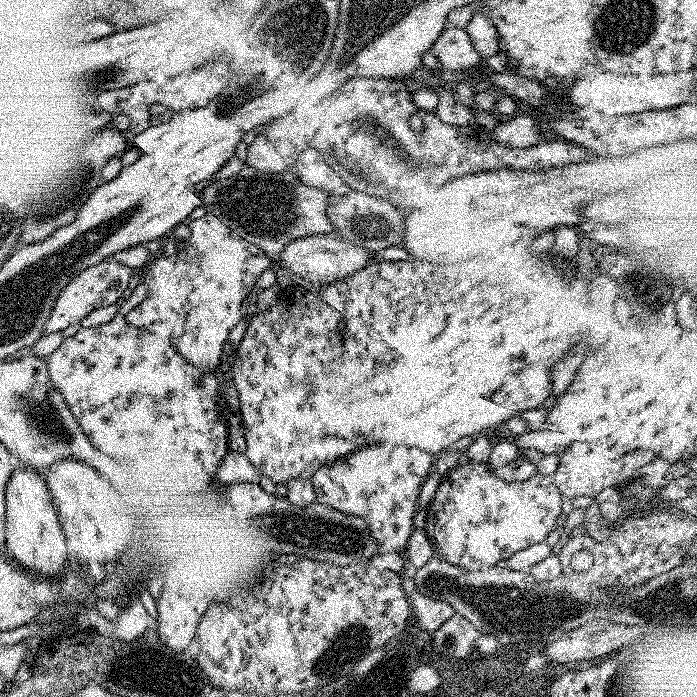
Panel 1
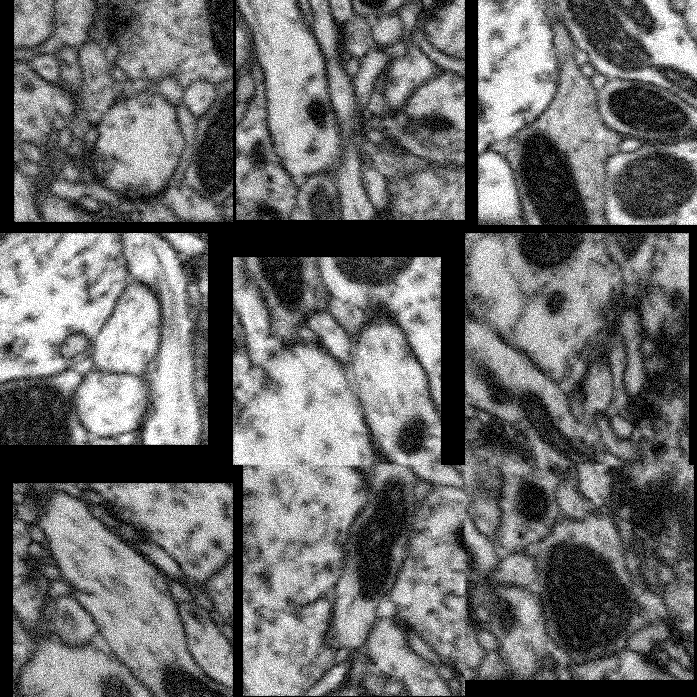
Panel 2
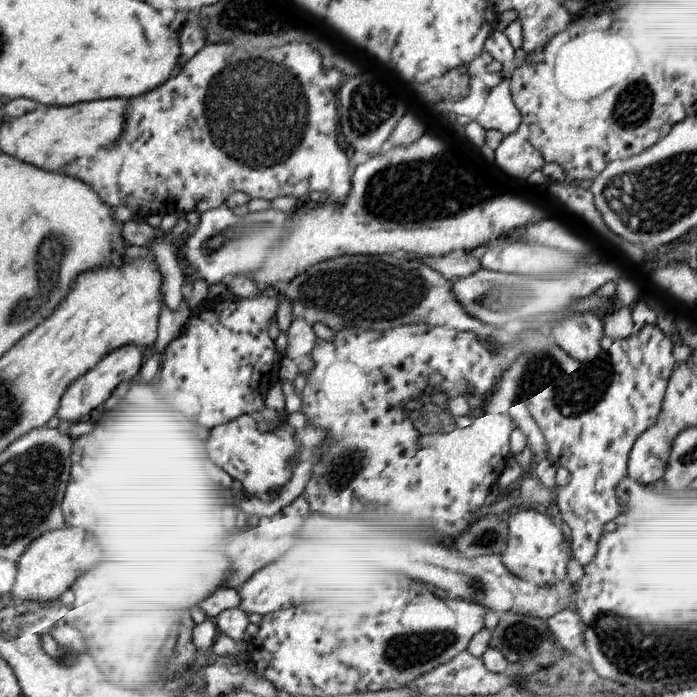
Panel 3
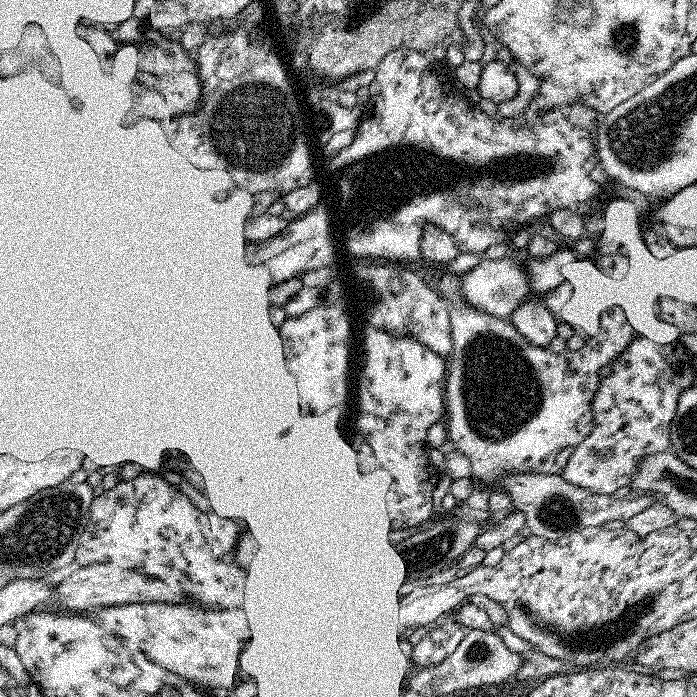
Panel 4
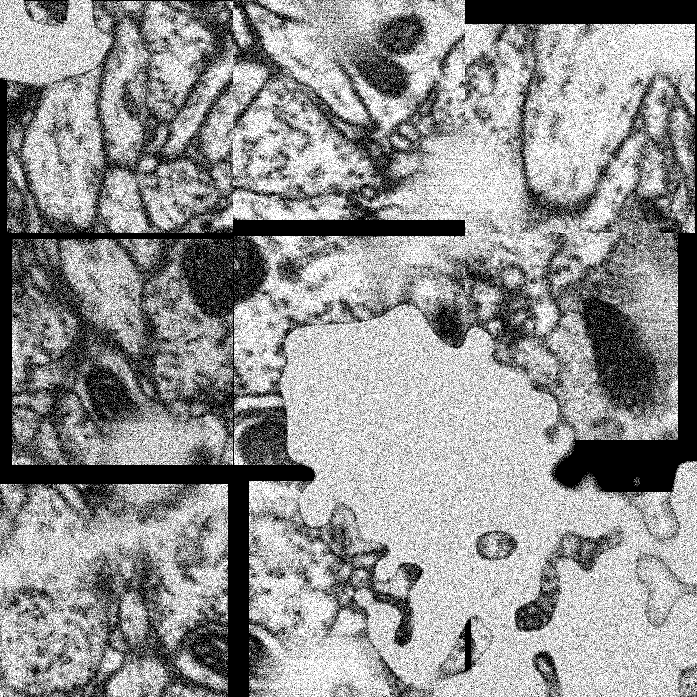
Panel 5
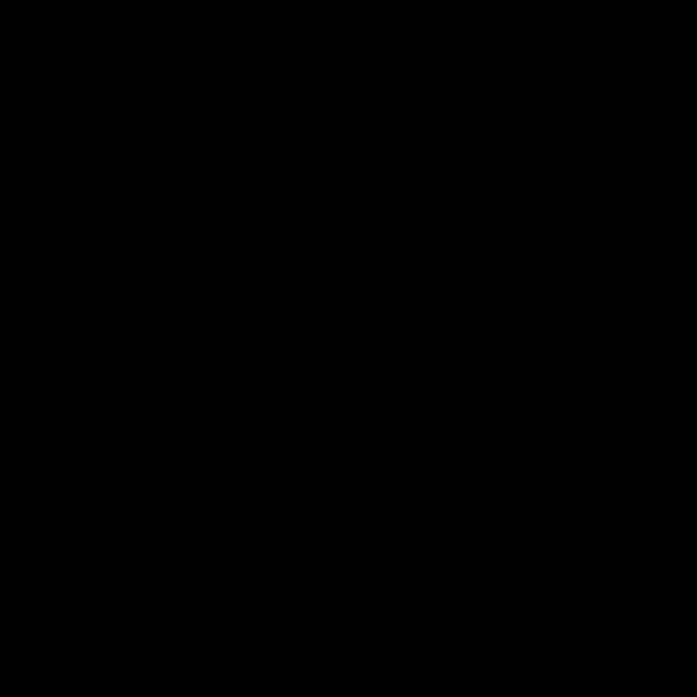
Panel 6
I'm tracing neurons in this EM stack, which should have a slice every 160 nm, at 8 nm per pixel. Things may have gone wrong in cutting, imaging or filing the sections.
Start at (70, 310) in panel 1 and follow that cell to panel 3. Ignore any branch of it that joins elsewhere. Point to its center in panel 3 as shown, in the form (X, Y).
(84, 395)

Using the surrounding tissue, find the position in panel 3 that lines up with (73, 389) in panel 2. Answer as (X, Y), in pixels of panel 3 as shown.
(53, 542)

